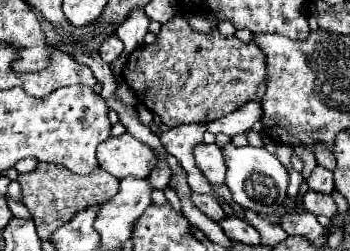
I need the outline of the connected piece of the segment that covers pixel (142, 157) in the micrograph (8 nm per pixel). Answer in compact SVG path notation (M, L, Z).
M131 134L119 138L107 138L97 148L99 166L115 178L135 176L147 178L149 172L157 166L157 154Z

